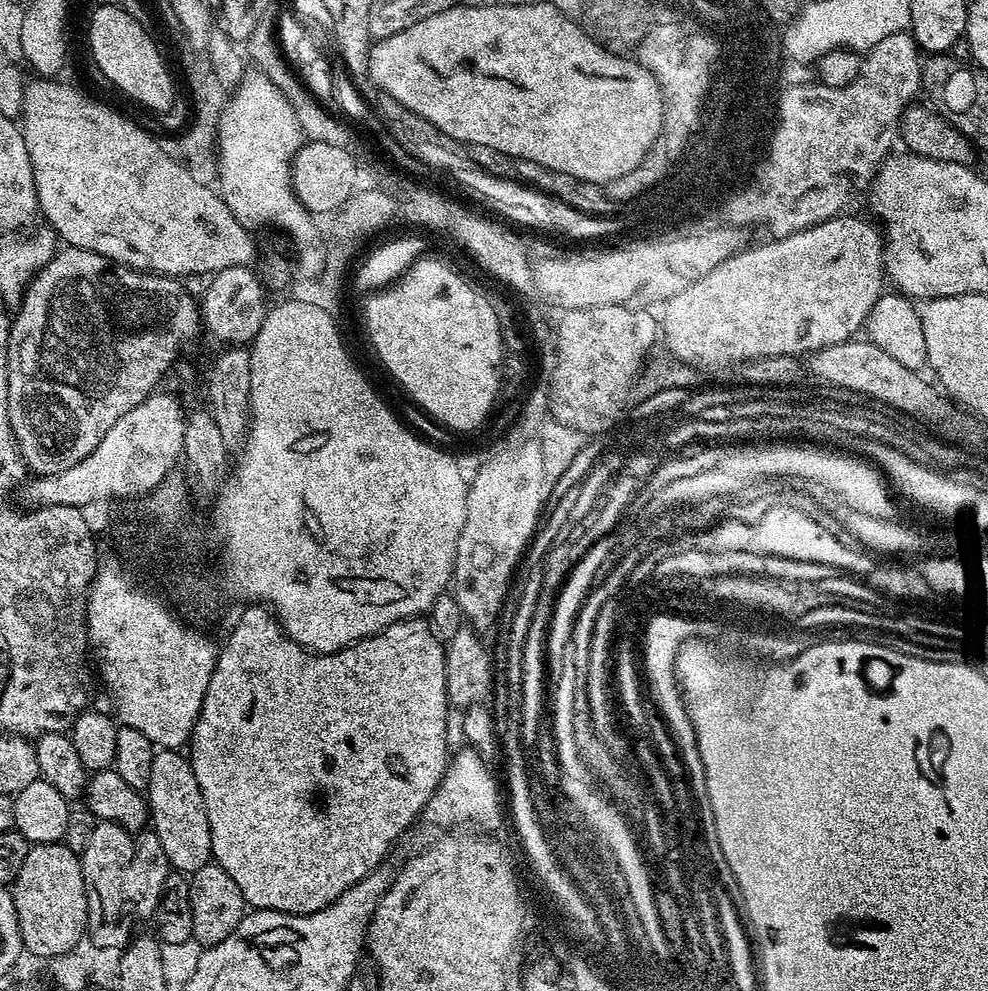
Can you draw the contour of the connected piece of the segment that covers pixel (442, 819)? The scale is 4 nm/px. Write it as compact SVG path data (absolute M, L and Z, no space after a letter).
M469 746L453 751L448 761L448 768L440 780L440 785L436 787L434 794L426 802L422 820L425 820L432 828L440 828L439 830L455 829L457 827L455 824L473 824L471 826L473 829L481 830L486 834L494 834L490 832L498 831L500 828L500 792L502 796L502 788L501 785L500 788L496 785L496 780L492 777L487 762L489 761L483 755Z

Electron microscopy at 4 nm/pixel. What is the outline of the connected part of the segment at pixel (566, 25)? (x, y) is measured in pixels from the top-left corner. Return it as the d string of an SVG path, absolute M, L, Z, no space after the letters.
M461 2L449 6L442 13L432 14L418 21L409 29L398 30L384 39L377 39L368 50L368 80L378 87L385 88L387 95L406 107L415 115L433 124L443 135L449 135L462 145L477 143L500 150L512 160L529 160L538 162L555 172L570 174L579 180L591 184L609 184L614 178L622 178L622 174L630 174L655 146L663 122L664 100L660 92L659 82L654 74L635 59L627 55L612 52L595 36L581 28L576 21L556 7L555 3L540 4L533 2L530 6L502 6L498 2L487 2L484 5L464 5Z

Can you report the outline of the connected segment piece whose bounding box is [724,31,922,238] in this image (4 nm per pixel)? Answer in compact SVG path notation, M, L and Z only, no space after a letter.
M911 31L899 32L898 34L890 34L890 38L882 38L882 42L878 42L878 46L874 46L866 54L866 59L863 61L860 73L848 86L842 86L841 89L832 89L828 85L819 82L813 82L808 85L794 85L785 87L779 93L778 99L775 101L775 119L774 127L766 140L766 152L768 148L768 157L764 161L761 159L755 165L756 173L752 176L752 185L749 188L744 188L741 192L736 192L724 204L724 212L729 216L731 223L736 226L749 226L748 224L761 224L762 227L768 228L768 236L779 238L789 236L795 232L800 232L803 228L809 228L815 224L820 224L824 220L829 220L831 216L837 215L841 211L840 208L848 199L851 198L852 192L856 192L860 187L867 185L869 181L875 177L879 167L888 159L893 151L892 143L897 143L900 133L901 120L903 112L908 106L917 99L916 91L921 91L922 88L922 57L921 49L918 47L915 38Z

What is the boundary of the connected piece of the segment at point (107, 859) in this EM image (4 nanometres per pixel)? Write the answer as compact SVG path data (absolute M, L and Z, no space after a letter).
M109 820L97 823L90 834L90 842L86 842L86 850L79 853L86 898L88 899L88 930L86 935L96 946L113 950L123 949L133 935L136 920L151 921L156 915L156 907L160 904L160 894L170 875L170 865L162 850L162 842L158 842L155 832L141 830L135 834Z

